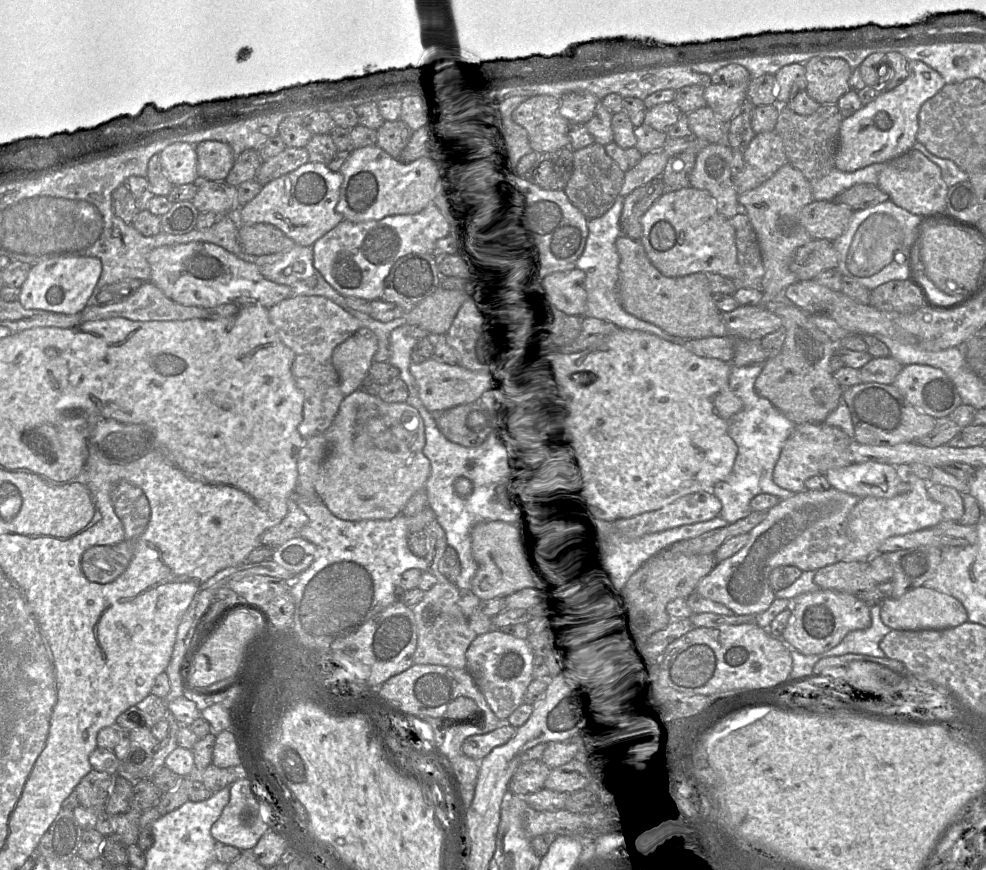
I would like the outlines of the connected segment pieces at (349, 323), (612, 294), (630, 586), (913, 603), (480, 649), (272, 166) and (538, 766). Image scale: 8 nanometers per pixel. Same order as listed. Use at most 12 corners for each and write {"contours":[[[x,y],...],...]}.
{"contours":[[[322,296],[269,308],[295,354],[303,439],[323,434],[344,400],[332,355],[361,328]],[[626,196],[590,220],[580,265],[589,269],[584,313],[685,345],[628,313],[618,290]],[[715,554],[655,555],[624,586],[630,630],[646,639],[671,621],[716,566]],[[924,586],[885,598],[892,630],[947,629],[968,621],[959,600]],[[477,636],[466,670],[501,721],[523,704],[534,655],[525,639]],[[286,147],[262,162],[255,180],[264,186],[309,161],[306,148]],[[540,760],[522,763],[508,790],[526,796],[544,788],[550,768]]]}

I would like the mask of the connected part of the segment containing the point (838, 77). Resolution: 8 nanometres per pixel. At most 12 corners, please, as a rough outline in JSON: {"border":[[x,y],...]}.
{"border":[[840,58],[805,63],[806,92],[836,104],[850,89],[852,69]]}

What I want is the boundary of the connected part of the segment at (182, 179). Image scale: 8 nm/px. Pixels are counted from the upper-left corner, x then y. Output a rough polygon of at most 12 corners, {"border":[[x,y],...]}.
{"border":[[174,143],[159,153],[174,185],[198,182],[194,145]]}

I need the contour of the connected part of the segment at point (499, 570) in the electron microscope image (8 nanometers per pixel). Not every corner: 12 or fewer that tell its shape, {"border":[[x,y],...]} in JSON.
{"border":[[514,526],[470,536],[481,601],[547,588]]}

